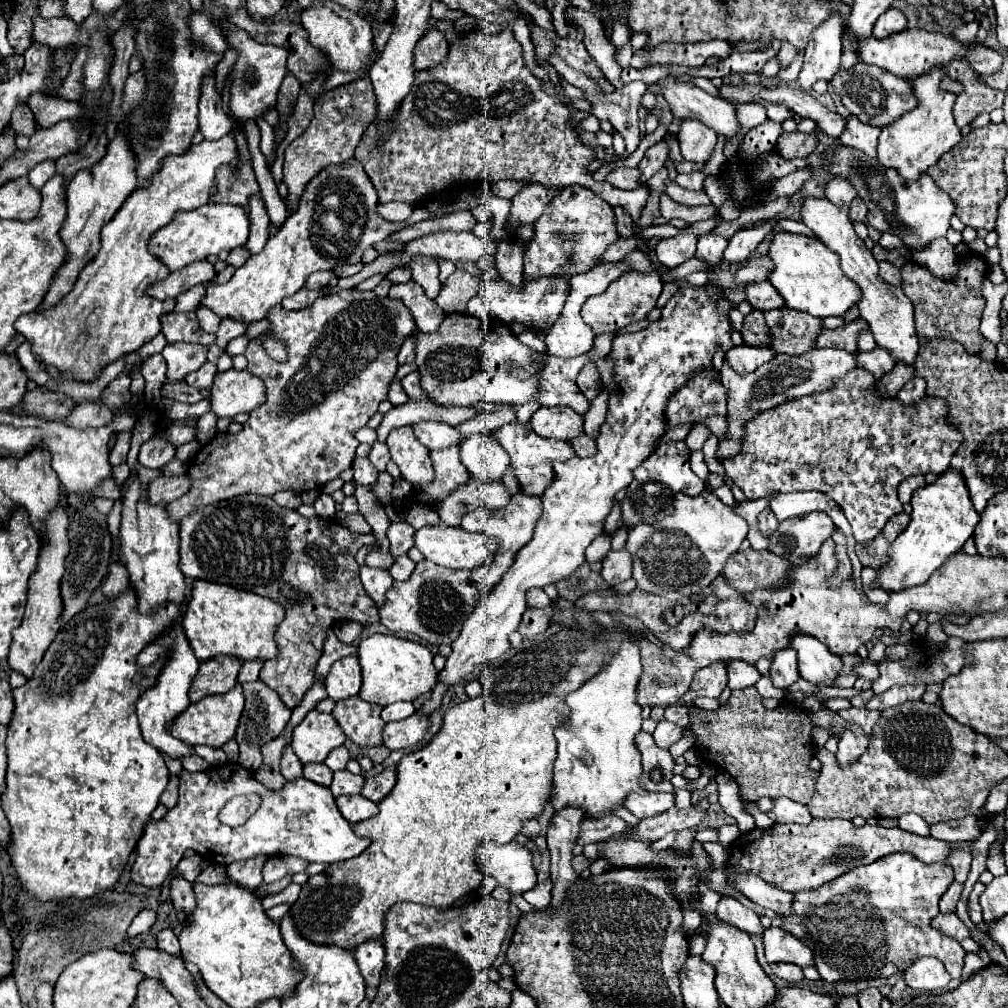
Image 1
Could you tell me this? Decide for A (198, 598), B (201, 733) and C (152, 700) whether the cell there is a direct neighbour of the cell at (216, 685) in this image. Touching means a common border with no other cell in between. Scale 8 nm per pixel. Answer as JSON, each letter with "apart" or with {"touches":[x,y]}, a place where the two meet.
{"A":{"touches":[224,654]},"B":{"touches":[214,694]},"C":{"touches":[191,683]}}

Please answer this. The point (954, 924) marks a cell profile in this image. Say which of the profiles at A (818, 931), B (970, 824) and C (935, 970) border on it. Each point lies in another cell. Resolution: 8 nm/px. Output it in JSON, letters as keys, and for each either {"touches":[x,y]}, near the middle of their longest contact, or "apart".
{"A":{"touches":[941,931]},"B":"apart","C":"apart"}

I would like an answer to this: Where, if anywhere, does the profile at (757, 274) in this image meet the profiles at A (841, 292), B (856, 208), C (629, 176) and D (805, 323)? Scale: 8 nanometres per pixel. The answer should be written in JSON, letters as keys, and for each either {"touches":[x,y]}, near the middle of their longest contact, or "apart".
{"A":{"touches":[772,263]},"B":"apart","C":"apart","D":"apart"}

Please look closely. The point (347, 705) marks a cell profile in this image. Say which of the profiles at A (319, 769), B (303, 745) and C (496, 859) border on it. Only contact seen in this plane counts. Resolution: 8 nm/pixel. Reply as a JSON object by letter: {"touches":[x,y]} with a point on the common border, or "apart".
{"A":"apart","B":{"touches":[339,725]},"C":"apart"}

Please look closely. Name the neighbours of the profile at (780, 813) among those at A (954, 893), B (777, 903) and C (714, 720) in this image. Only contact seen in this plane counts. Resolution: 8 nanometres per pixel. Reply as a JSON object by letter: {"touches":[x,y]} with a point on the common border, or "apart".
{"A":"apart","B":"apart","C":{"touches":[791,799]}}

